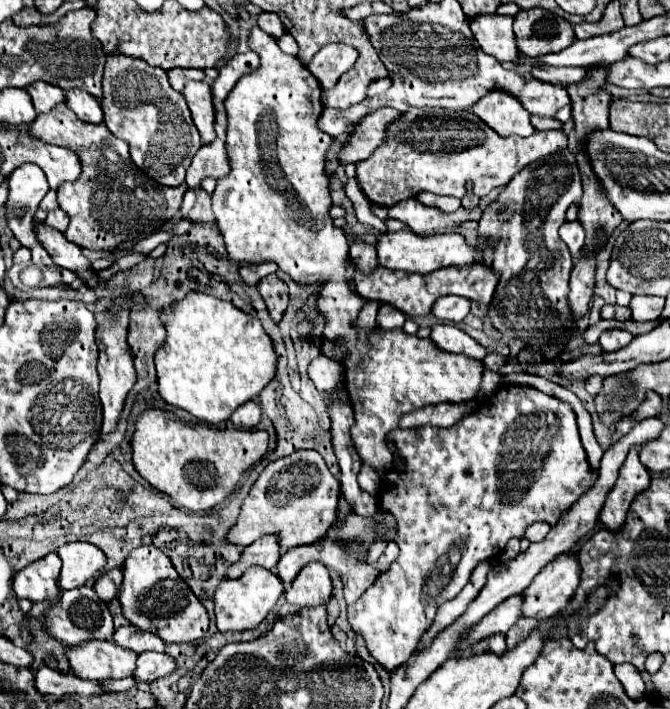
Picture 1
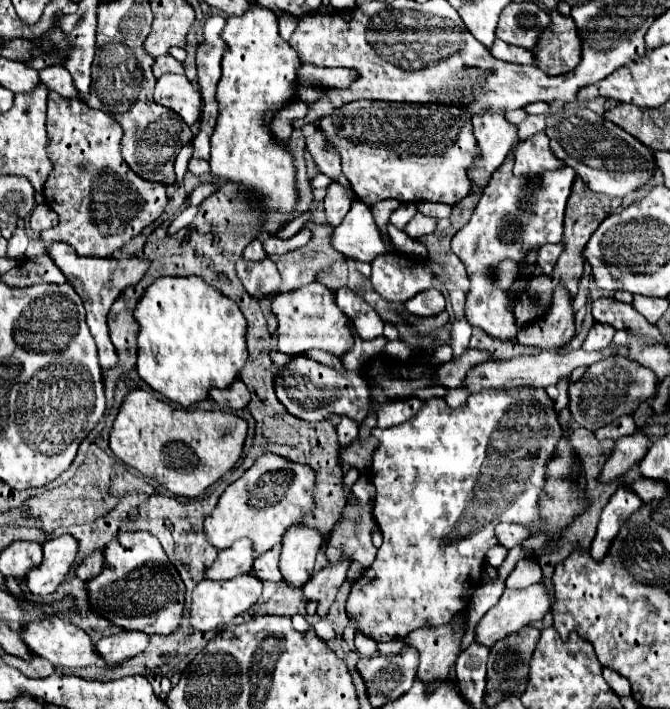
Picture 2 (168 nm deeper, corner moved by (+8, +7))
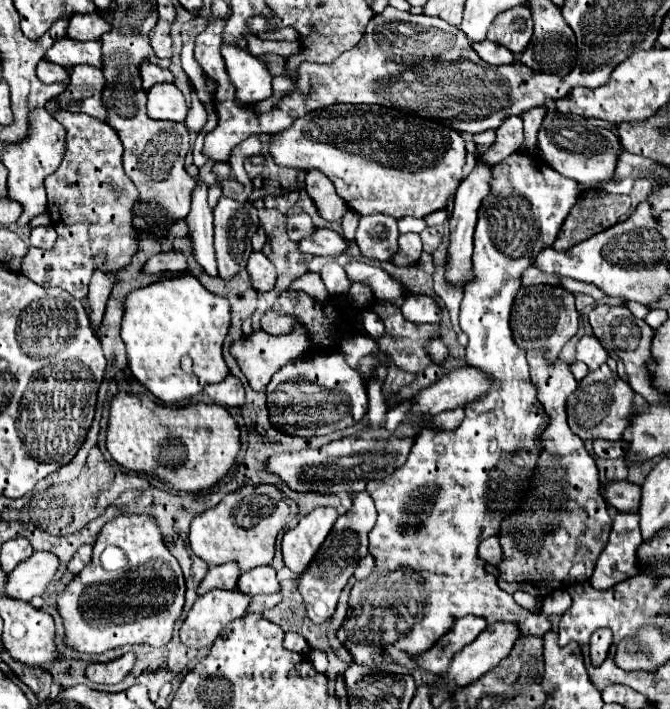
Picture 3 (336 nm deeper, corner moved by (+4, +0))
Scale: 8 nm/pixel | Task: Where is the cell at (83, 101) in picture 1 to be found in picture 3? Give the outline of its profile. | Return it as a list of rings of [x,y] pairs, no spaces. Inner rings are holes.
[[[40,60],[38,62],[38,68],[36,68],[36,74],[38,78],[44,82],[44,84],[68,84],[70,82],[70,74],[66,68],[58,66],[58,64],[52,64],[48,60]]]

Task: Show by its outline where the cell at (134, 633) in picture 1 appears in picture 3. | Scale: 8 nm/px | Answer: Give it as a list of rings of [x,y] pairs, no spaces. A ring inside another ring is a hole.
[[[126,652],[120,658],[110,660],[110,662],[92,662],[92,664],[88,664],[86,666],[86,676],[92,682],[118,684],[128,676],[128,672],[132,670],[134,664],[136,664],[134,652]]]

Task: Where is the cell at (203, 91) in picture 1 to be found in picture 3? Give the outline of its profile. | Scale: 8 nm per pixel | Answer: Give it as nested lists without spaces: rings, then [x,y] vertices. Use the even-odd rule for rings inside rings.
[[[154,84],[148,90],[148,116],[154,120],[184,122],[188,106],[184,94],[174,84]]]

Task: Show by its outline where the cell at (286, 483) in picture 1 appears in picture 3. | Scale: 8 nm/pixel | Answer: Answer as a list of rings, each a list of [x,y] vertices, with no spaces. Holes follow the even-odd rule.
[[[272,484],[244,486],[222,498],[216,508],[210,508],[196,516],[190,526],[190,544],[196,556],[208,564],[224,564],[236,560],[242,572],[256,566],[270,564],[276,552],[276,536],[286,526],[290,508],[280,488]]]

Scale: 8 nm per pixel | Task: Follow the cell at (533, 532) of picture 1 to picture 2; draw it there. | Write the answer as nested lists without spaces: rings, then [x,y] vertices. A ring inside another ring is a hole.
[[[498,523],[494,527],[494,535],[498,537],[498,543],[506,549],[512,549],[516,545],[522,545],[530,531],[524,527],[524,525],[514,525],[514,523]]]

